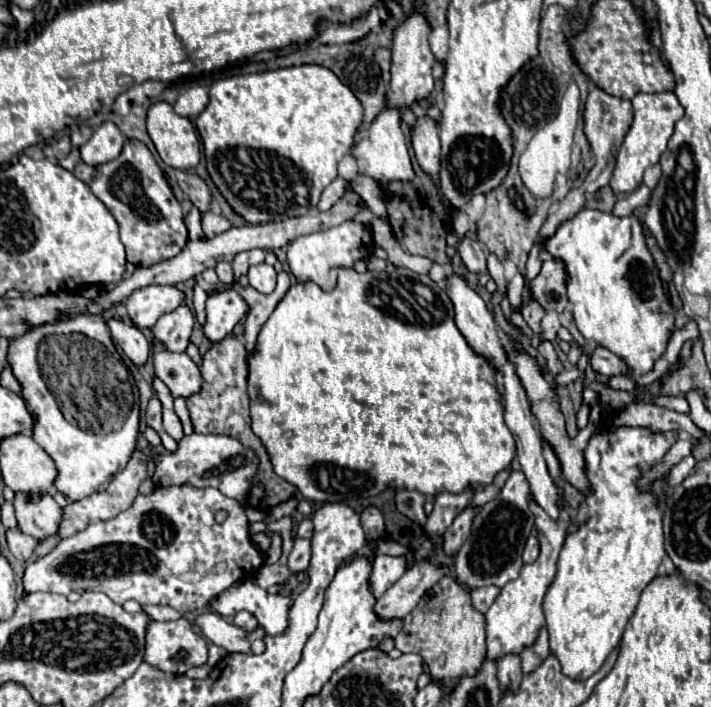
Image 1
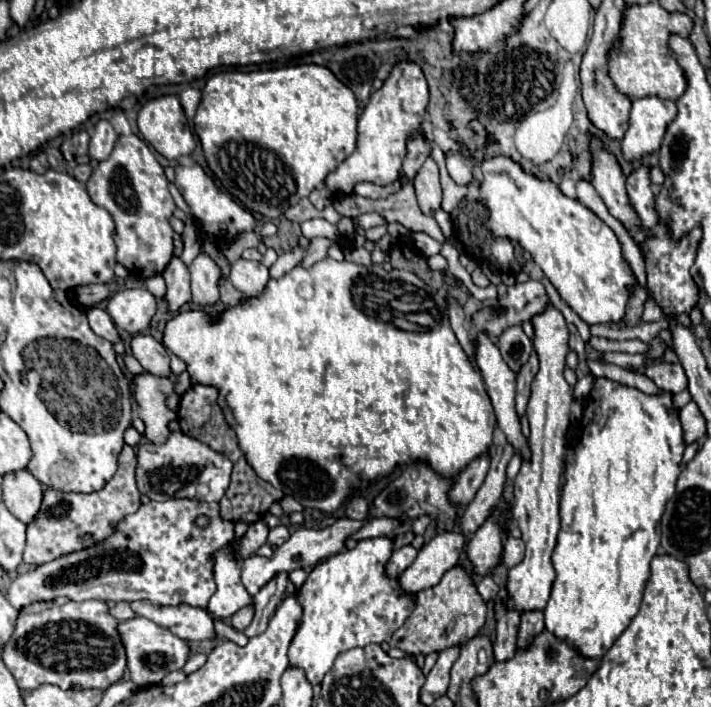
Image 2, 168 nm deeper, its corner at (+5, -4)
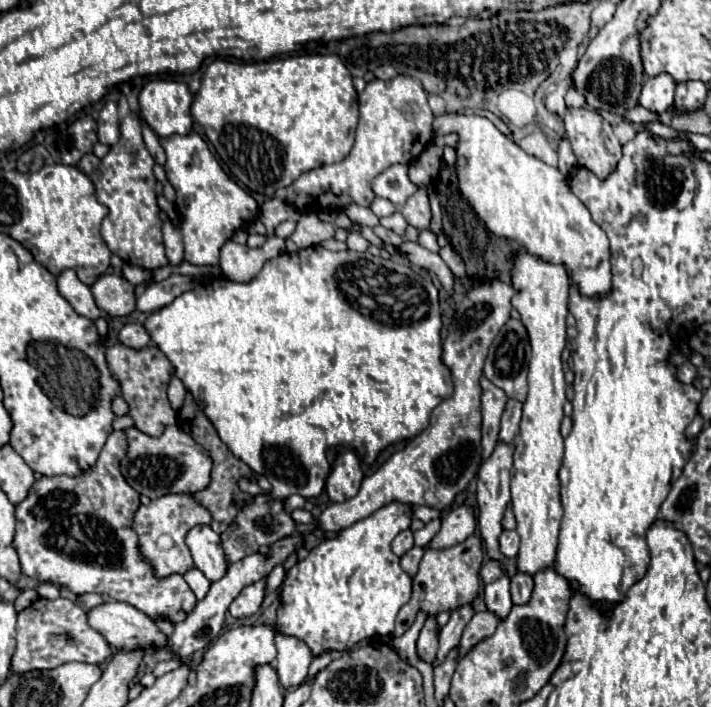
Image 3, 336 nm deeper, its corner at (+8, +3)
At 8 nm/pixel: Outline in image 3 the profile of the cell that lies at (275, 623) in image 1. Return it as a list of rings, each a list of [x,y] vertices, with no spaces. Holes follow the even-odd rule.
[[[198,524],[190,528],[186,534],[186,546],[192,552],[196,568],[202,570],[210,582],[216,582],[220,576],[224,576],[228,562],[224,560],[224,550],[220,548],[220,536],[210,526]]]

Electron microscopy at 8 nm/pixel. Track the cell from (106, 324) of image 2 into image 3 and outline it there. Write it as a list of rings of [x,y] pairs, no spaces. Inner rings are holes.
[[[64,270],[56,276],[56,282],[58,282],[58,292],[70,302],[70,306],[78,314],[88,316],[90,320],[96,320],[102,314],[100,308],[94,302],[94,296],[92,296],[90,288],[78,280],[76,272]]]

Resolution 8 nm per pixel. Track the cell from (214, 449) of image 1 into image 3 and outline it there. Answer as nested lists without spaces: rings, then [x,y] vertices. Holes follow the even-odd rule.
[[[168,426],[158,438],[152,438],[136,428],[126,428],[124,434],[128,448],[126,456],[120,462],[120,472],[138,494],[154,500],[164,494],[188,494],[204,490],[208,486],[212,460],[208,452],[204,452],[204,448],[200,448],[200,444],[196,444],[178,426]]]

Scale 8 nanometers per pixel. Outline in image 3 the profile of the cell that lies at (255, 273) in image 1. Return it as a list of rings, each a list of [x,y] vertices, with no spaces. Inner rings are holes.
[[[268,236],[262,248],[248,248],[228,240],[220,250],[220,266],[224,276],[230,280],[252,280],[262,264],[286,250],[284,240],[276,236]]]

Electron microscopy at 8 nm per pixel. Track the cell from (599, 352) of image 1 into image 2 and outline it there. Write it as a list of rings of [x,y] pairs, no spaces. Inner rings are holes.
[[[651,363],[651,365],[643,365],[633,369],[639,375],[649,377],[659,389],[669,391],[669,393],[681,393],[687,389],[687,377],[683,367],[679,367],[679,363]]]

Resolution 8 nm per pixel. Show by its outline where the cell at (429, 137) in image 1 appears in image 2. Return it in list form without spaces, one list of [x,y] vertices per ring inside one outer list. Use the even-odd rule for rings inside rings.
[[[431,155],[423,161],[421,169],[415,173],[413,185],[415,185],[415,193],[417,193],[421,211],[425,215],[433,215],[441,207],[443,189],[439,183],[439,167]]]

